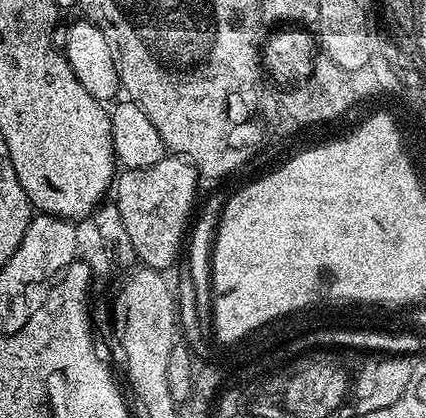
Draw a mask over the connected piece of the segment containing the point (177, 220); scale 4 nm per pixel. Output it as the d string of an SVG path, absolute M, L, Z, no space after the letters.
M167 155L160 159L160 163L152 163L152 167L143 169L127 169L119 172L116 177L116 202L119 207L120 216L124 221L125 230L135 247L137 260L147 269L166 271L184 249L184 242L188 237L188 226L195 212L194 196L198 193L198 179L200 173L183 156Z

